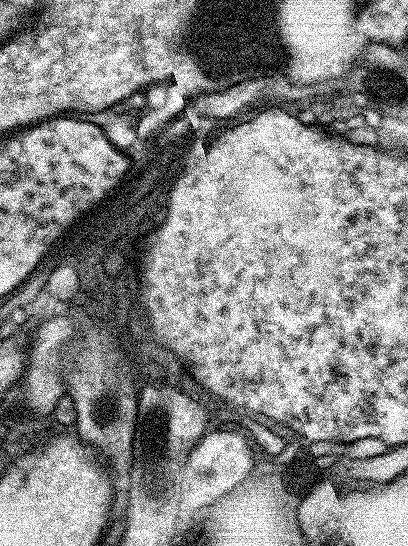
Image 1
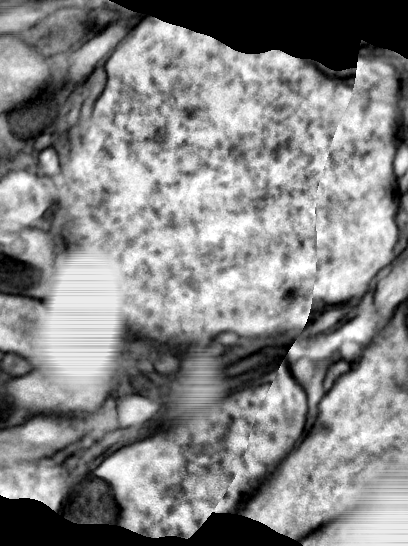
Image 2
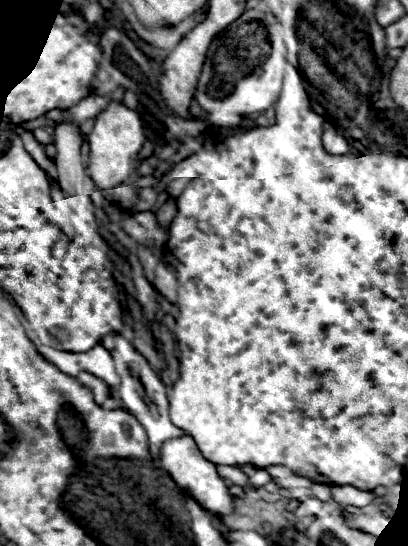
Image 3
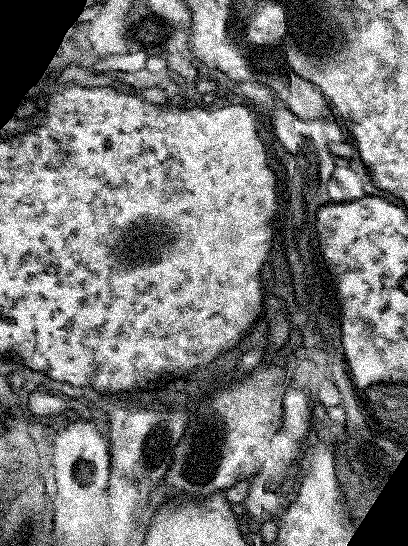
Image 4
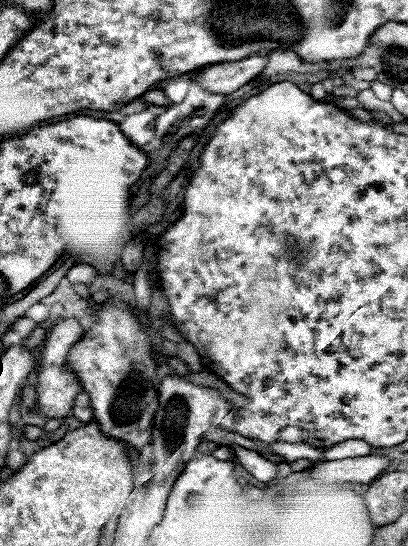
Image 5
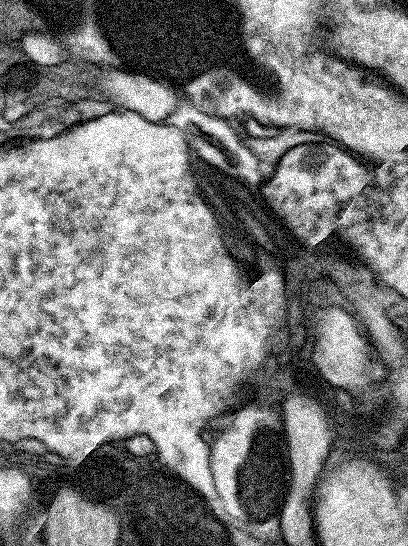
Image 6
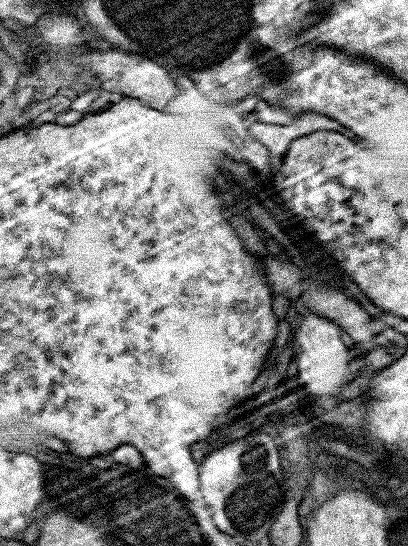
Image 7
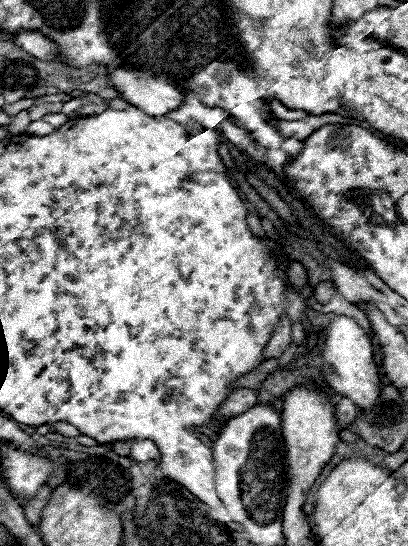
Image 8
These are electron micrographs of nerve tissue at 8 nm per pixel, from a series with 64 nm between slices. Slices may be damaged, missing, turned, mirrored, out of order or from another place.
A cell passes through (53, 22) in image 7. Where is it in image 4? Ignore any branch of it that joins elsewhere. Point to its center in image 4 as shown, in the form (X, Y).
(163, 4)

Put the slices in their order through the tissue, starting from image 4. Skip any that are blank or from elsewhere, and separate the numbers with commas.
4, 5, 1, 2, 8, 6, 3, 7

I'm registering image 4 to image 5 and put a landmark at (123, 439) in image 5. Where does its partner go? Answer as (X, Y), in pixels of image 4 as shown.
(185, 496)

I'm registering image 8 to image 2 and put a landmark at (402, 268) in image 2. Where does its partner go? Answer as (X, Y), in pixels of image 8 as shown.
(139, 95)

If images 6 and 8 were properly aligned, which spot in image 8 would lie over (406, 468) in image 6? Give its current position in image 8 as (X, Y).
(407, 473)

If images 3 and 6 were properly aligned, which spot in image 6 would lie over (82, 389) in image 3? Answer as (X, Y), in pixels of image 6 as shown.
(268, 118)

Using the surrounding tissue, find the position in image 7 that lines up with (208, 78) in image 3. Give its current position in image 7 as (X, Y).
(269, 459)

